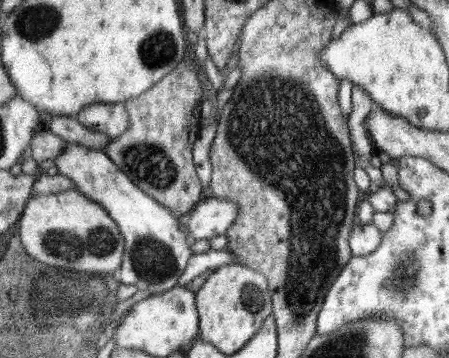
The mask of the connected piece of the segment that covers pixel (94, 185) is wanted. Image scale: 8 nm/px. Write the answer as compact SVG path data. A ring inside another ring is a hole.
M67 145L53 161L59 175L71 179L79 193L91 201L97 201L97 205L101 205L101 209L105 209L105 213L109 213L109 217L113 217L113 221L119 225L119 231L125 239L121 283L133 285L153 295L161 295L173 289L177 277L183 275L191 257L191 245L187 245L187 233L181 229L181 221L171 217L169 209L159 205L153 197L145 195L103 151L87 149L81 145Z

